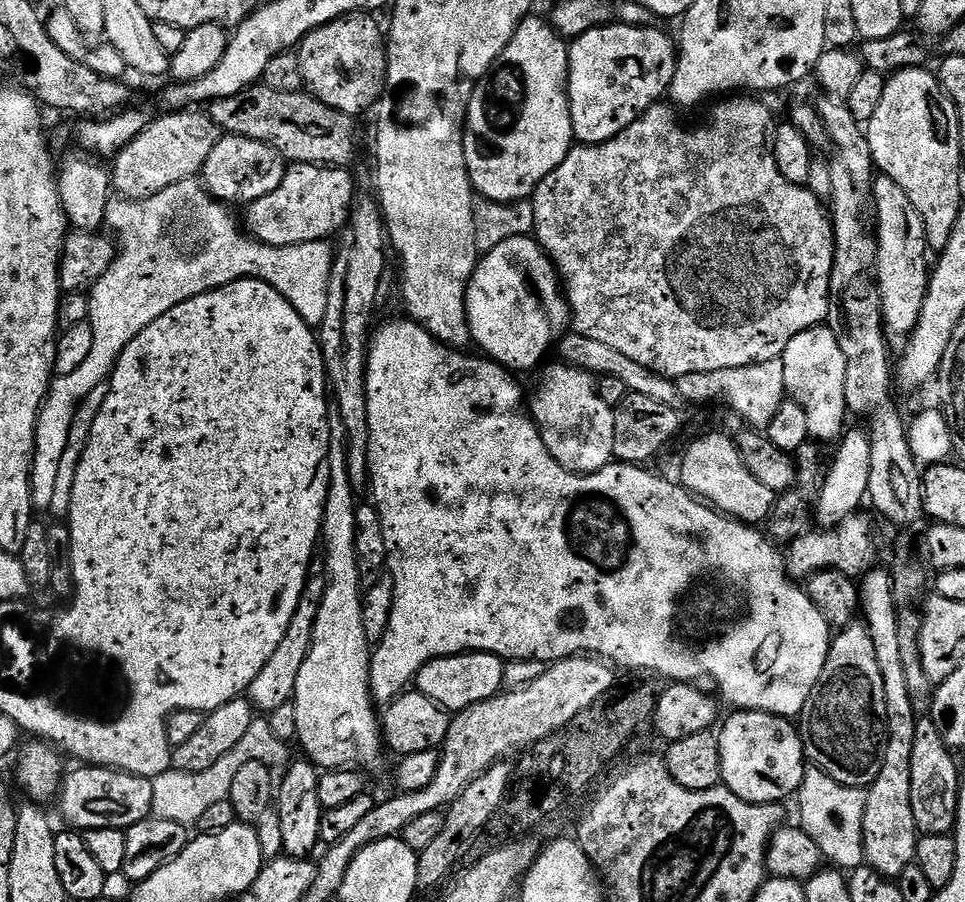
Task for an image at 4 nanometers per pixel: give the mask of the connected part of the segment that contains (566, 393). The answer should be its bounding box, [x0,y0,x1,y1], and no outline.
[530,362,614,474]

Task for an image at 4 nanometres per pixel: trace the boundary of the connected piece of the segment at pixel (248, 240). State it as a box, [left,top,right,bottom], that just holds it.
[32,179,334,509]

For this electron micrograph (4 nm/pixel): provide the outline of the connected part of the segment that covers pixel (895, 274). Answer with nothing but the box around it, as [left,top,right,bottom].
[871,175,930,353]

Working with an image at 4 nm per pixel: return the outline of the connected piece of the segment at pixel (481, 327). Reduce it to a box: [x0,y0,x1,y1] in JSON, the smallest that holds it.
[466,236,570,374]

